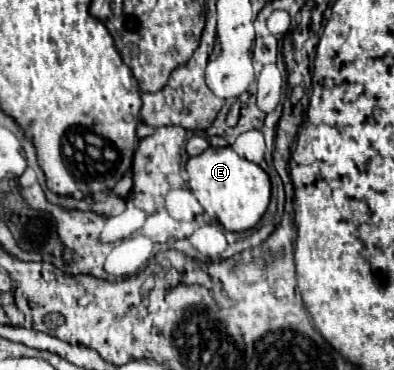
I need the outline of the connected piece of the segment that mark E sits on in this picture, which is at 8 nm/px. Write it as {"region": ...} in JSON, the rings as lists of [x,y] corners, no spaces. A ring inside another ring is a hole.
{"region":[[[210,146],[202,154],[192,156],[186,162],[186,172],[192,194],[198,198],[202,208],[224,226],[224,230],[244,232],[254,228],[270,204],[268,174],[258,164],[240,158],[230,146],[226,148]]]}

